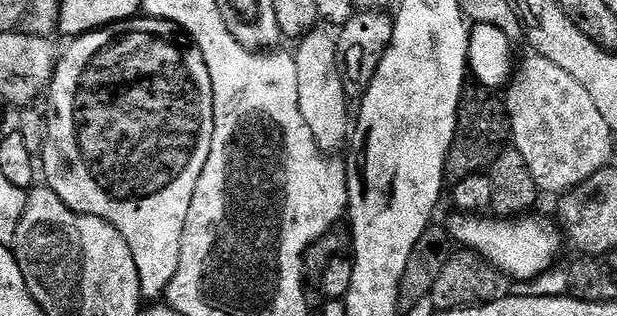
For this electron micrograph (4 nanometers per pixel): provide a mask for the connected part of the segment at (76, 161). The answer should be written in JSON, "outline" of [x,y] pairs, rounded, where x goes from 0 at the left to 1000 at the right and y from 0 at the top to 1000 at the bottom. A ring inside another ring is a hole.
{"outline":[[[220,51],[206,57],[201,70],[186,70],[180,82],[167,82],[162,95],[152,95],[143,108],[128,108],[123,123],[123,133],[118,136],[109,161],[105,155],[100,161],[96,199],[89,209],[89,234],[83,247],[79,275],[83,323],[79,320],[79,358],[76,364],[79,418],[76,421],[75,449],[70,453],[66,551],[68,560],[70,551],[76,560],[71,563],[75,589],[86,608],[92,608],[92,620],[99,620],[99,633],[105,633],[105,646],[112,658],[118,658],[118,671],[157,684],[164,696],[183,709],[183,722],[190,722],[190,734],[196,734],[196,747],[203,747],[203,759],[209,772],[209,797],[216,797],[216,835],[222,835],[222,873],[225,877],[229,924],[232,927],[233,946],[258,949],[269,934],[274,899],[280,886],[280,873],[287,873],[287,848],[293,823],[293,747],[300,734],[300,684],[306,684],[306,646],[313,646],[313,608],[319,608],[319,570],[326,570],[326,544],[332,544],[332,506],[339,506],[339,468],[345,468],[345,253],[339,241],[339,215],[332,203],[332,177],[326,177],[323,155],[305,130],[297,98],[292,95],[282,70],[269,70],[259,57]]]}

